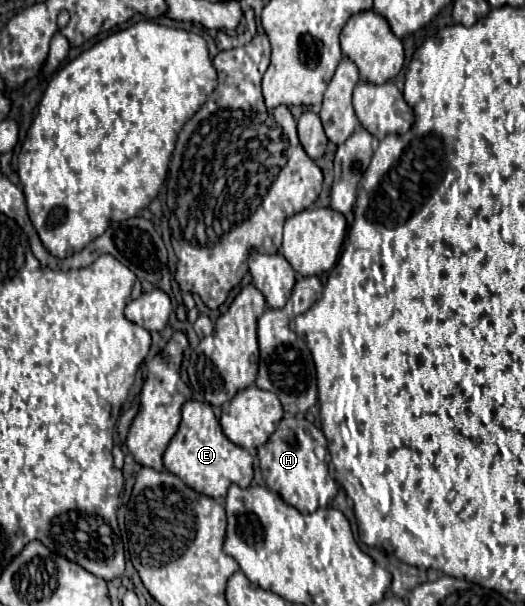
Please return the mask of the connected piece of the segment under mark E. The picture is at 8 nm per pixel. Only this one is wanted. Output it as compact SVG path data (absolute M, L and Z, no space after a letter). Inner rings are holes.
M196 400L182 406L180 428L164 452L164 468L176 474L184 484L190 484L196 492L210 498L224 498L230 484L248 488L252 482L252 456L224 436L212 406Z

